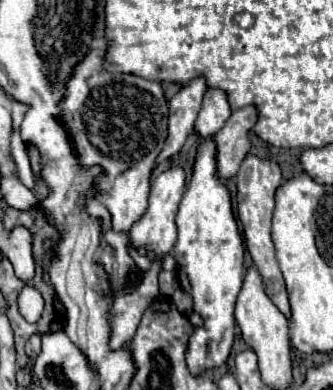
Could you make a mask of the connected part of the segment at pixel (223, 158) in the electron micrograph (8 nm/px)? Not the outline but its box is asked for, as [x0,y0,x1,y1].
[213,106,257,180]

